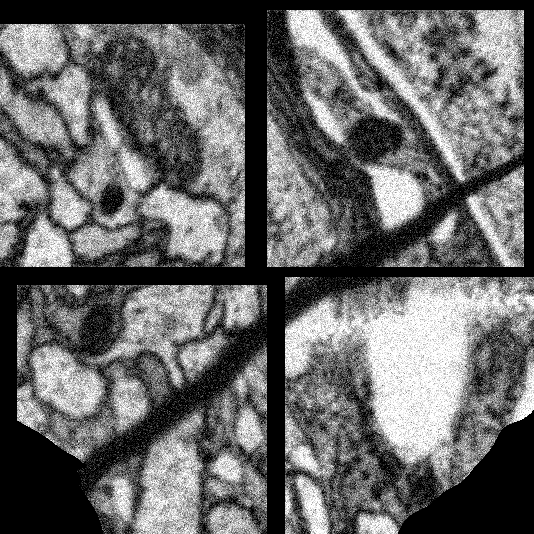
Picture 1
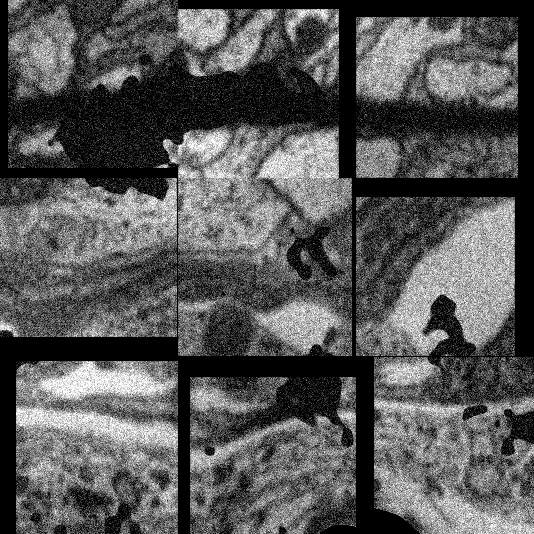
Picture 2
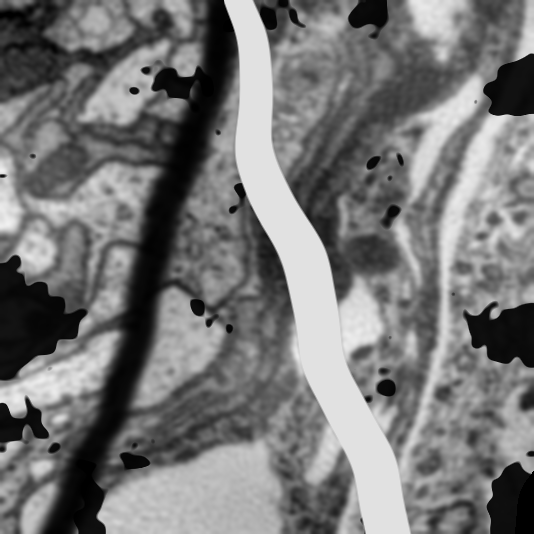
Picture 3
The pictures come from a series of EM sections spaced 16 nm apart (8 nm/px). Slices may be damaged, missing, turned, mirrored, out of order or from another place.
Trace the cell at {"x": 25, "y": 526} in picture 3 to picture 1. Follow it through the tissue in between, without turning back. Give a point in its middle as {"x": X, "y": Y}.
{"x": 312, "y": 504}

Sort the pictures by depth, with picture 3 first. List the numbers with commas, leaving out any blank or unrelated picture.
3, 2, 1

